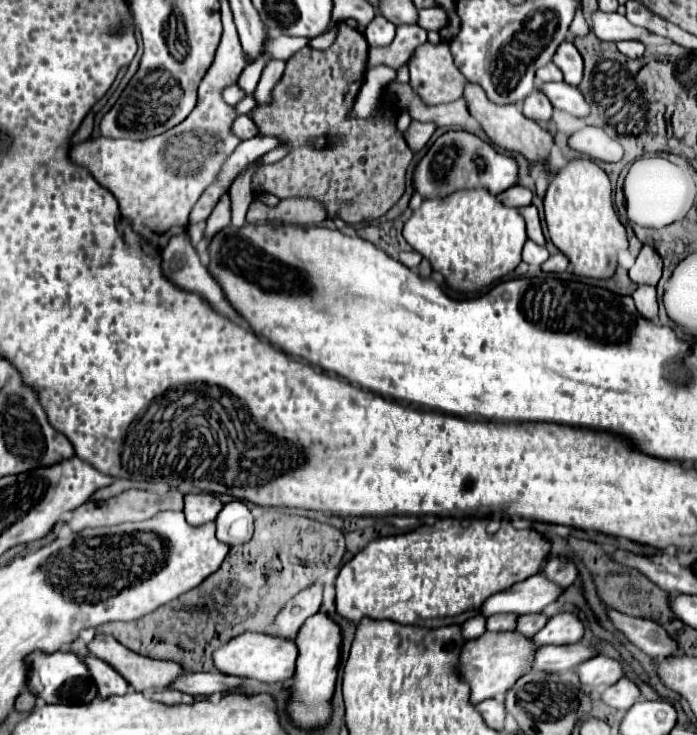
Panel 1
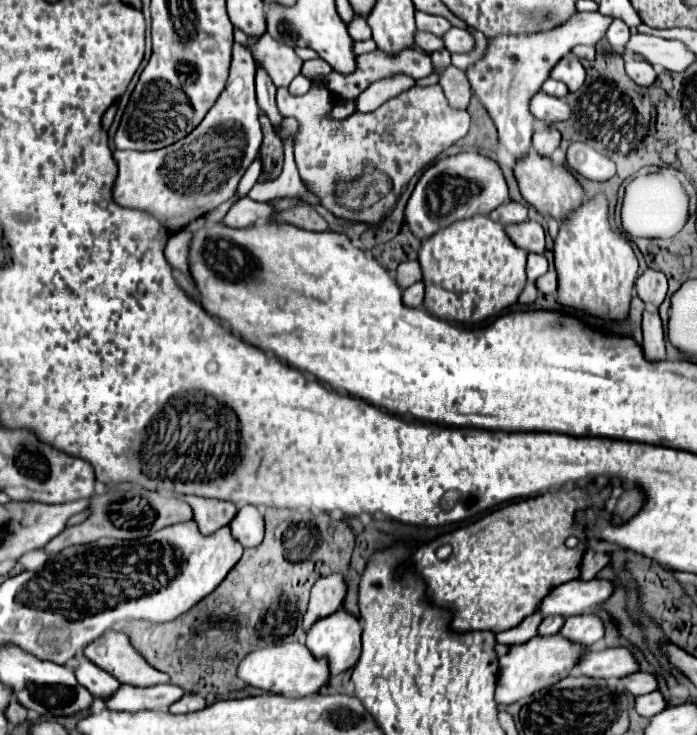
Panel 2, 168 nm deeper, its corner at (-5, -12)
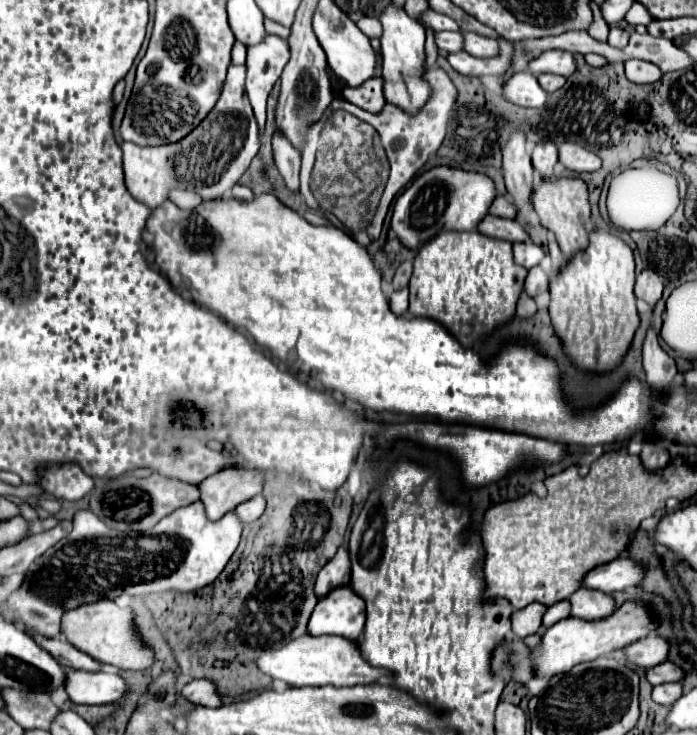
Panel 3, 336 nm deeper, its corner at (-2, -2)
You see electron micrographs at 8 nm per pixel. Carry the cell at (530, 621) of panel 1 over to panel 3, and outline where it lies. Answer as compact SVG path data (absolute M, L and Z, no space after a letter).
M568 600L556 602L556 604L548 606L548 610L546 610L546 614L544 614L544 626L550 628L552 624L556 624L558 620L568 618L568 616L570 616L570 602L568 602Z

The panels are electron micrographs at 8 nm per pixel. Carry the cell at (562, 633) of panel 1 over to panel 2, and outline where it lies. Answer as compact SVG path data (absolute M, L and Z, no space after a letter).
M579 614L579 616L569 616L565 620L561 634L573 642L583 644L585 648L591 648L603 640L605 626L603 620L595 614Z

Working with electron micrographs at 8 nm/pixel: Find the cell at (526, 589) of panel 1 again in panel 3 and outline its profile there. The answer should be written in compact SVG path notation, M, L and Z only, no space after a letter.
M614 558L602 566L596 566L582 578L582 588L600 590L604 594L612 594L618 590L634 588L642 580L644 570L638 562L630 558Z

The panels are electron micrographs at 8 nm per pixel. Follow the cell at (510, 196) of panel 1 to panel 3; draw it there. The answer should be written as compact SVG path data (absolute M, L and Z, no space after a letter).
M496 196L496 200L490 206L490 214L500 218L516 218L516 206L506 196Z

